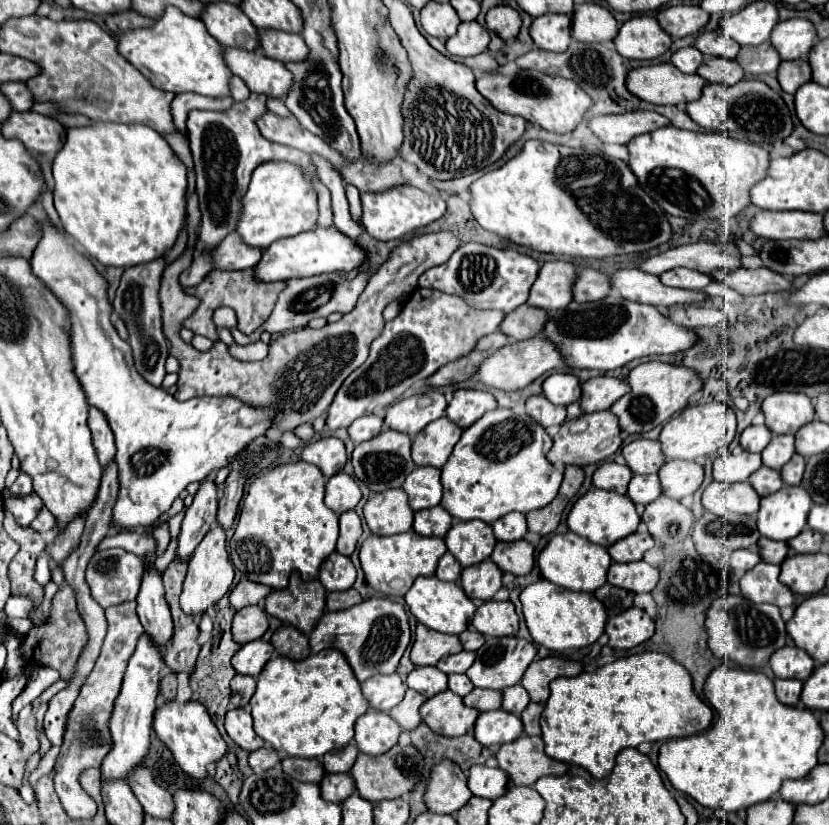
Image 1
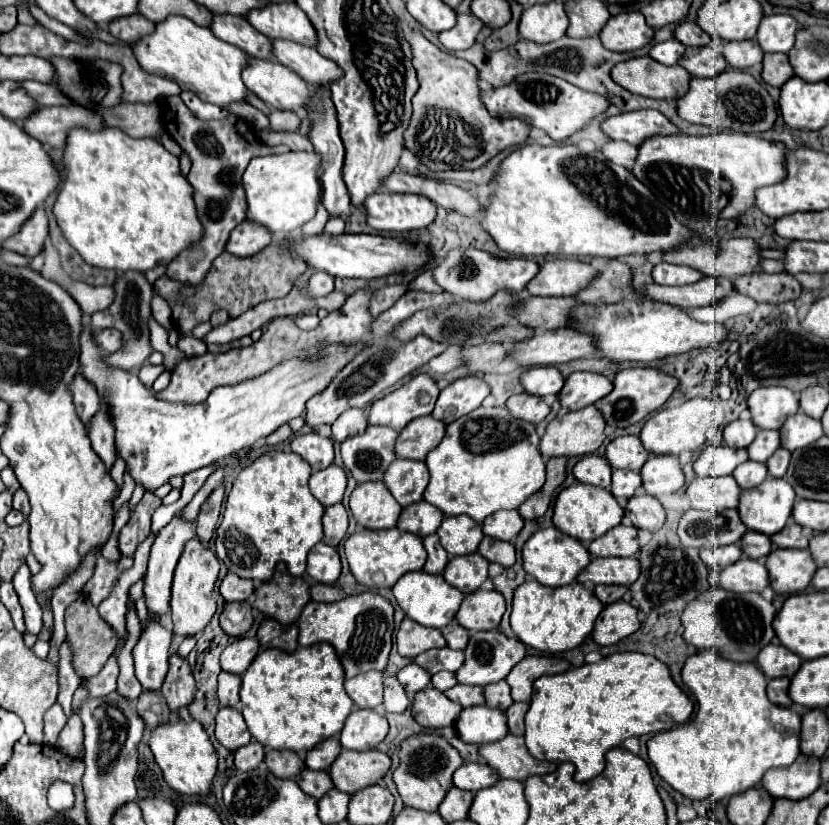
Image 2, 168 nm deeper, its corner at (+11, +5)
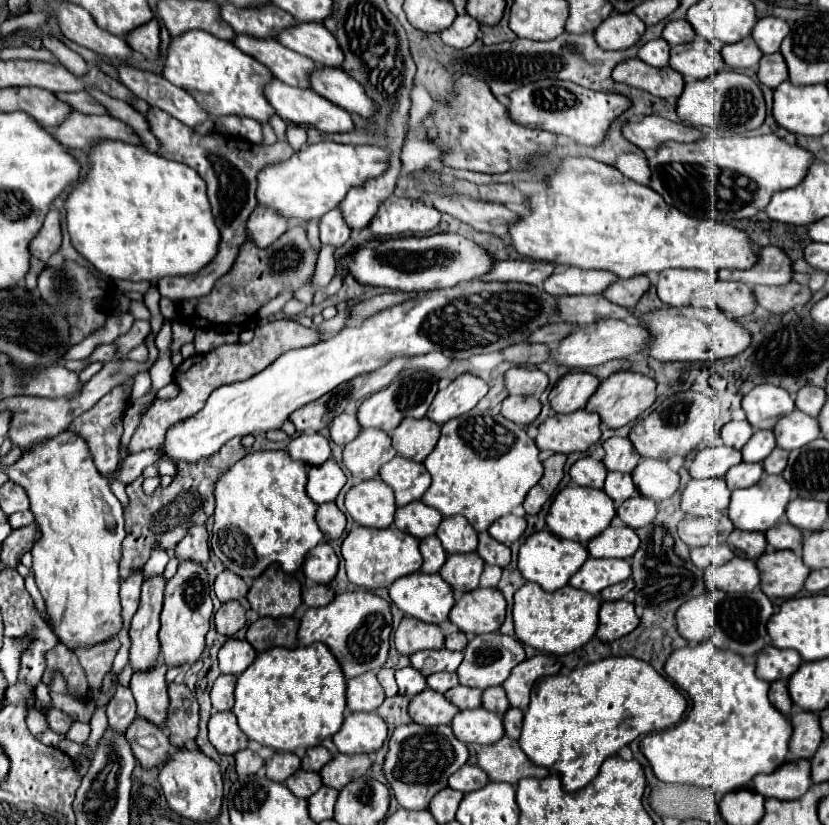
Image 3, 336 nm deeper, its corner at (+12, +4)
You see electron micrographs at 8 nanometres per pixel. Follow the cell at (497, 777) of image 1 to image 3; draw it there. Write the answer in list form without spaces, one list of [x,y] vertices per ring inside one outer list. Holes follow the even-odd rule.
[[[462,765],[462,769],[456,771],[448,779],[448,787],[456,789],[456,791],[462,791],[462,793],[482,789],[486,783],[488,783],[486,773],[480,767],[476,767],[476,765]]]

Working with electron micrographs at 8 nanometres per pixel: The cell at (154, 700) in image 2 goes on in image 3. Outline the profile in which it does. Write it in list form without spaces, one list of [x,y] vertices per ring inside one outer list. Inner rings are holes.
[[[136,717],[128,727],[126,741],[142,769],[162,767],[170,757],[166,731],[156,729],[156,725],[148,725],[148,721],[140,721],[140,717]]]

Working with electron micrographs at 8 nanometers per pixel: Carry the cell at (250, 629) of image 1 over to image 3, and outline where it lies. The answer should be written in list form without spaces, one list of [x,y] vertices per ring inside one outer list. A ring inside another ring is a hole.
[[[228,601],[224,603],[216,615],[214,615],[214,623],[216,623],[216,631],[220,635],[232,637],[236,631],[240,631],[246,625],[246,609],[238,603],[238,601]]]

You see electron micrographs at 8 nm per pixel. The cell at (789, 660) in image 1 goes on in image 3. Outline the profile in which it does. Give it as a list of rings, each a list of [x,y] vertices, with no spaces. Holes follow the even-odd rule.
[[[766,645],[758,653],[756,675],[768,683],[772,681],[788,681],[792,673],[800,667],[802,659],[794,649],[778,649],[774,645]]]

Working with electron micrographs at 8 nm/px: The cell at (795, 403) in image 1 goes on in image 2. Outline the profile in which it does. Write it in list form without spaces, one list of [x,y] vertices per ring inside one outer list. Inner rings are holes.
[[[765,386],[765,388],[757,388],[749,396],[749,410],[745,409],[737,420],[751,420],[759,428],[779,430],[789,416],[797,414],[799,398],[789,388]]]

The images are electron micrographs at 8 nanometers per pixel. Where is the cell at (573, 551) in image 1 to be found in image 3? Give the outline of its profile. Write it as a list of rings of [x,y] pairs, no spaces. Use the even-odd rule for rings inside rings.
[[[542,529],[542,531],[532,533],[522,543],[520,553],[518,553],[518,569],[526,581],[538,583],[546,591],[556,591],[568,583],[568,579],[584,565],[586,559],[588,559],[588,551],[582,543],[560,539],[548,529]]]

